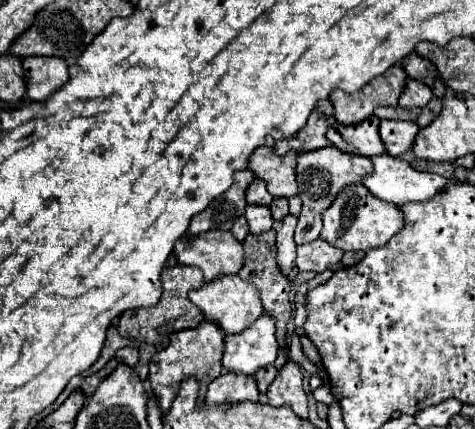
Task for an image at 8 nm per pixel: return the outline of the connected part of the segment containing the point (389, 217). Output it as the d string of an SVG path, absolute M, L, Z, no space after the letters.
M363 185L345 187L333 205L323 213L321 239L343 249L343 251L367 251L373 247L383 247L393 235L405 227L405 219L399 207L383 203L371 195Z

